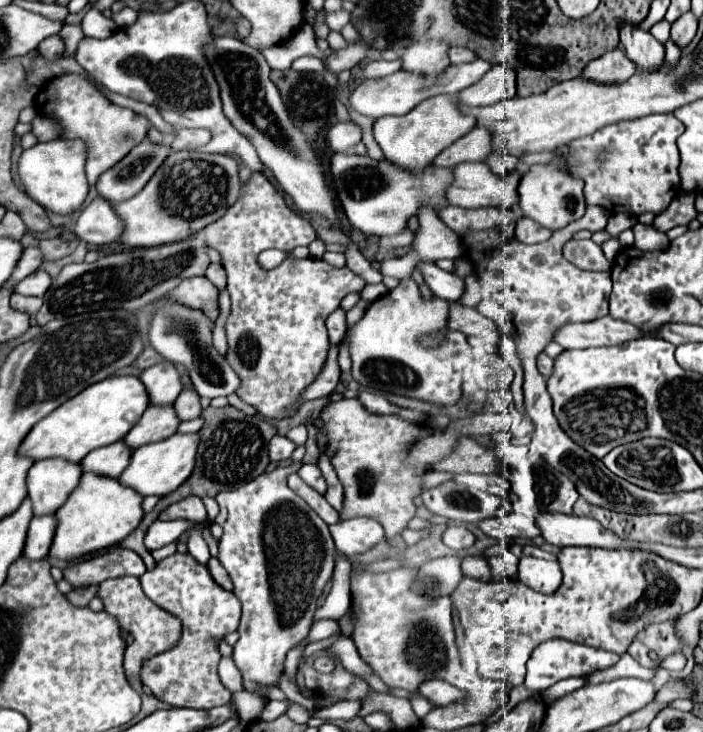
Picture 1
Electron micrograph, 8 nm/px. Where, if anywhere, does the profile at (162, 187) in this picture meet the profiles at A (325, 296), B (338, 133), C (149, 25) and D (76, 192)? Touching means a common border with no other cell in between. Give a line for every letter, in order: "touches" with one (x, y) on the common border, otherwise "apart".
A: touches (227, 209)
B: apart
C: touches (222, 153)
D: apart

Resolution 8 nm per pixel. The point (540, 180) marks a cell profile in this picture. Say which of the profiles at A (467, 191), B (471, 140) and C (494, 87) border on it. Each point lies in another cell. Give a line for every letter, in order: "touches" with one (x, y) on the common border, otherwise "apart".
A: touches (518, 186)
B: apart
C: apart

